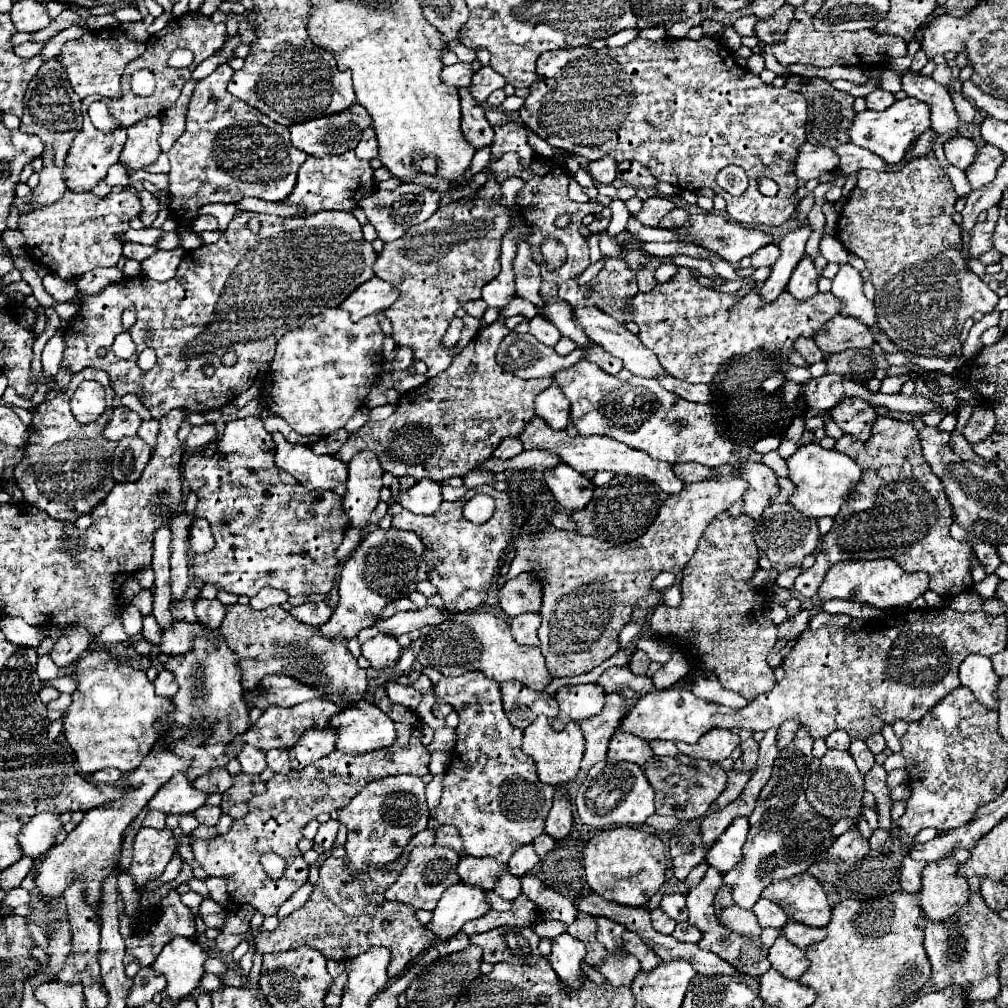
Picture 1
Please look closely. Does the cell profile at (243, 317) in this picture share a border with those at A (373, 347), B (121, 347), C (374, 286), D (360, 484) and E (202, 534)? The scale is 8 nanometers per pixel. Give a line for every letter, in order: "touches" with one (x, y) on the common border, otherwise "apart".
A: touches (287, 332)
B: touches (132, 340)
C: touches (356, 288)
D: apart
E: apart

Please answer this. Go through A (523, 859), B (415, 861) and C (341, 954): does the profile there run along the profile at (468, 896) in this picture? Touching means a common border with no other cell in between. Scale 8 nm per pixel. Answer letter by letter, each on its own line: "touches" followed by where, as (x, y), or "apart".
A: apart
B: touches (442, 894)
C: touches (432, 932)

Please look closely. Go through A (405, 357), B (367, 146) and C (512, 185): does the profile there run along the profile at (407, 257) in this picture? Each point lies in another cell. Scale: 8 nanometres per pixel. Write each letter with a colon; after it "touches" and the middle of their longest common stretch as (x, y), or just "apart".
A: touches (411, 347)
B: apart
C: touches (501, 204)

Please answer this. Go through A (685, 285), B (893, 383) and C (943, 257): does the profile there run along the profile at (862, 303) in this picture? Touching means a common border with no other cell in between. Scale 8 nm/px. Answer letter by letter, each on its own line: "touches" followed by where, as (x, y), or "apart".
A: touches (836, 298)
B: apart
C: touches (875, 313)

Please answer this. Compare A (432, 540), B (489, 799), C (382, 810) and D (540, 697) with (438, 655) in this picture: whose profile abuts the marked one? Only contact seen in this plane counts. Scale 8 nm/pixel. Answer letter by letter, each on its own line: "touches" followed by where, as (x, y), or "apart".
A: touches (461, 612)
B: touches (474, 670)
C: apart
D: touches (523, 684)

